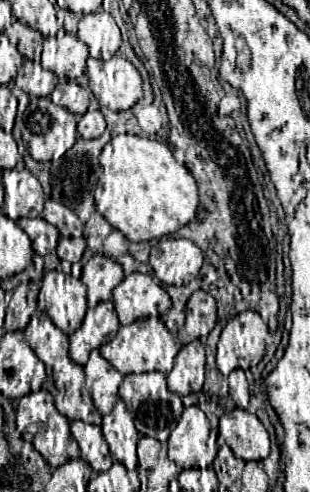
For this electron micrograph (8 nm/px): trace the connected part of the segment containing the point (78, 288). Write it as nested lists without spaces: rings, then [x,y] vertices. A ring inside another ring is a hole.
[[[47,271],[38,294],[38,307],[47,311],[51,321],[67,335],[79,327],[87,309],[87,289],[79,279]]]

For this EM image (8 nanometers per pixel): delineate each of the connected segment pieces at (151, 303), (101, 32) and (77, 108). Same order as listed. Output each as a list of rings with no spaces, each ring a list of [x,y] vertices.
[[[131,273],[113,291],[113,303],[121,325],[133,323],[135,319],[157,317],[163,299],[165,289],[151,275],[143,273]]]
[[[95,11],[89,15],[83,15],[79,19],[79,35],[77,35],[87,47],[91,57],[95,59],[111,59],[121,47],[121,31],[115,23],[115,19],[105,11]]]
[[[71,81],[59,83],[55,87],[55,91],[51,93],[51,99],[53,99],[55,105],[67,107],[75,115],[83,115],[87,111],[87,107],[89,107],[89,93],[87,93],[87,89],[83,89],[77,83],[71,83]]]

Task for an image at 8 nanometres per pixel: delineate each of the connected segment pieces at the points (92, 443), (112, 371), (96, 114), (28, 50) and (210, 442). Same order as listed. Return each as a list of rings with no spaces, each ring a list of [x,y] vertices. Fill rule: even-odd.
[[[71,421],[71,433],[81,447],[81,459],[87,461],[95,471],[107,471],[111,467],[109,447],[103,439],[99,425],[83,421]]]
[[[91,351],[91,357],[85,365],[85,385],[93,397],[93,403],[101,415],[109,415],[119,399],[117,387],[123,381],[123,375],[101,357],[99,351]]]
[[[87,111],[79,123],[77,123],[77,131],[83,139],[97,139],[105,133],[105,117],[101,111]]]
[[[15,21],[11,25],[11,29],[7,31],[7,35],[17,39],[17,50],[25,59],[35,59],[35,49],[41,47],[41,43],[43,43],[43,37],[39,31]]]
[[[187,407],[183,411],[181,421],[177,427],[171,431],[169,437],[169,459],[179,467],[179,469],[206,468],[212,465],[218,452],[217,435],[211,435],[209,419],[199,407]]]

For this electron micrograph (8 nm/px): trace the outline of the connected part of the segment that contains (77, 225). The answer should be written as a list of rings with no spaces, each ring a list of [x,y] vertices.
[[[47,201],[45,211],[43,211],[43,219],[47,223],[55,225],[63,237],[81,237],[83,235],[83,223],[75,215],[75,211],[71,211],[63,203]]]

